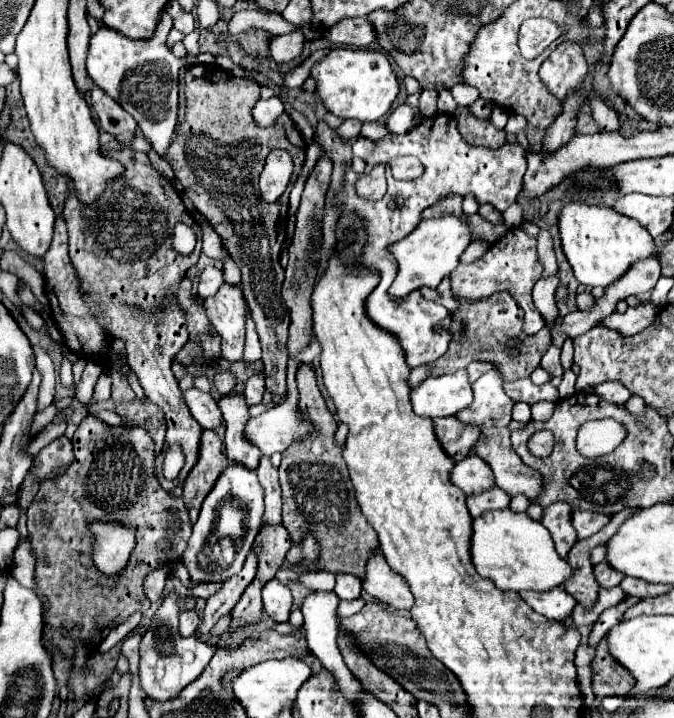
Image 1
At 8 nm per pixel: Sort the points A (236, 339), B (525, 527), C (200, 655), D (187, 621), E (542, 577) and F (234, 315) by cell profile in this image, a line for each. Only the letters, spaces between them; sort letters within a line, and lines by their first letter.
A F
B E
C
D

